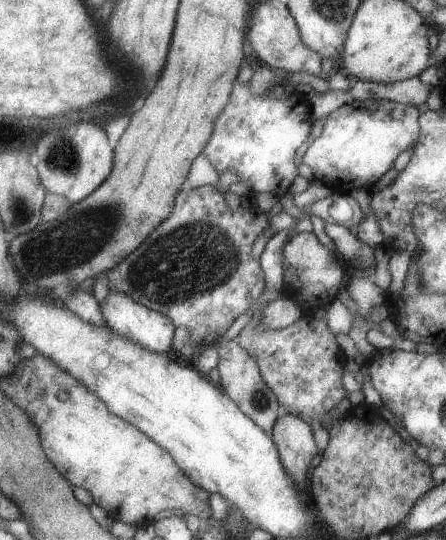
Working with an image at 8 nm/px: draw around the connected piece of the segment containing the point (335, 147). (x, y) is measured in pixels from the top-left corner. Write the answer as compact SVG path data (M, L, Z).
M375 99L353 101L329 113L323 133L305 149L302 163L311 167L316 181L321 181L329 189L333 189L334 193L351 194L353 190L362 188L371 190L381 177L393 168L397 157L403 151L417 145L421 137L419 117L417 107L411 105L403 106L393 101Z

